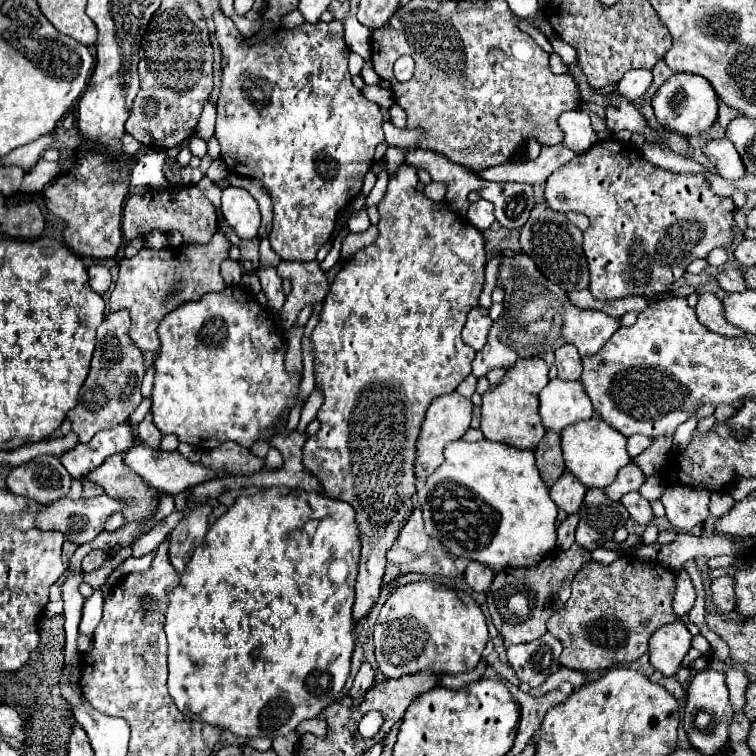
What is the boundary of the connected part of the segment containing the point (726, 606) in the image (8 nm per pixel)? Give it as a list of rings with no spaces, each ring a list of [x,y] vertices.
[[[721,576],[711,582],[711,598],[713,598],[713,604],[719,614],[729,614],[735,608],[731,576]]]

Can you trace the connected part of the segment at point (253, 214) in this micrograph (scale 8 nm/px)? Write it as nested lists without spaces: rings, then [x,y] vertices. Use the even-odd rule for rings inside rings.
[[[229,186],[223,190],[221,198],[221,212],[225,222],[233,228],[233,232],[239,238],[255,238],[259,224],[261,224],[261,214],[257,208],[255,198],[243,190]]]

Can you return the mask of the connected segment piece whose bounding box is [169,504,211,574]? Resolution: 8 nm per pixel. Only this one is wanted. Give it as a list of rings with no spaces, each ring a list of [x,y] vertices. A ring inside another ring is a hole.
[[[209,504],[195,508],[169,534],[169,542],[171,542],[171,546],[169,546],[169,560],[171,560],[173,568],[179,574],[187,568],[187,562],[189,562],[193,550],[199,544],[203,544],[203,538],[205,538],[207,530],[209,530],[209,520],[207,520],[209,512],[211,512]]]

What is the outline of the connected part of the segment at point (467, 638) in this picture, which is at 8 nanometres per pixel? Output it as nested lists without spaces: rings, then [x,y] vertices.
[[[411,582],[399,586],[383,604],[373,640],[381,674],[385,678],[401,678],[417,672],[463,674],[473,670],[489,634],[485,616],[469,594],[435,582]]]

